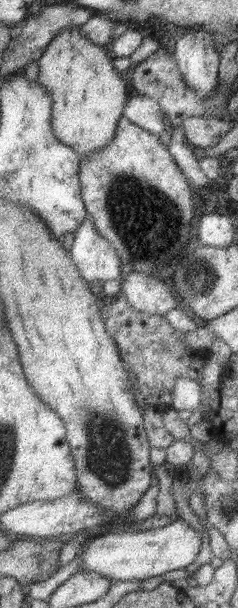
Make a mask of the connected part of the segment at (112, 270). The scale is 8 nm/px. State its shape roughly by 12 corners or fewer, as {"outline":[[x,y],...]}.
{"outline":[[90,218],[76,228],[69,253],[82,280],[120,278],[114,248]]}

